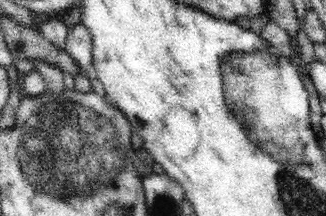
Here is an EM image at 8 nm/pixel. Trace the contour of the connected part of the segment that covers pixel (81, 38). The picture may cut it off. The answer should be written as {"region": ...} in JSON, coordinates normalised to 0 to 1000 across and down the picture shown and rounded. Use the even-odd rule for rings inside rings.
{"region":[[[236,106],[215,125],[202,181],[199,231],[218,255],[221,282],[255,319],[267,361],[285,370],[294,356],[282,273],[279,157],[267,153],[267,125],[255,106]]]}

